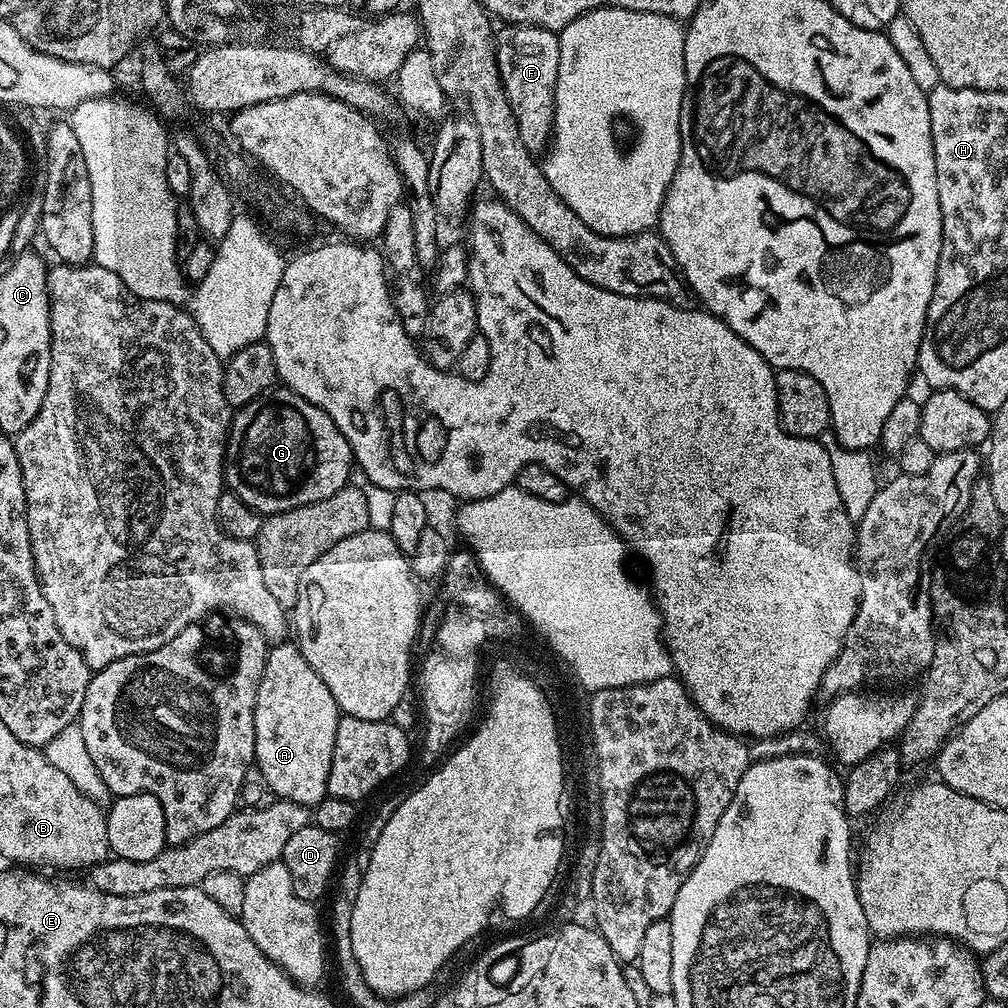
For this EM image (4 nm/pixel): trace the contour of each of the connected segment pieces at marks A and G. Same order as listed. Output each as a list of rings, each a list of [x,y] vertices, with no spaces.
[[[295,642],[269,647],[254,710],[254,764],[276,798],[305,806],[315,806],[326,799],[334,734],[341,715],[334,694],[330,694],[326,682],[314,674]]]
[[[287,387],[269,391],[233,415],[232,427],[228,430],[228,449],[224,451],[224,483],[227,491],[238,494],[238,498],[261,517],[289,512],[310,502],[322,502],[322,498],[330,498],[330,494],[338,494],[338,490],[349,483],[353,467],[352,447],[342,430],[334,426],[321,408]]]

